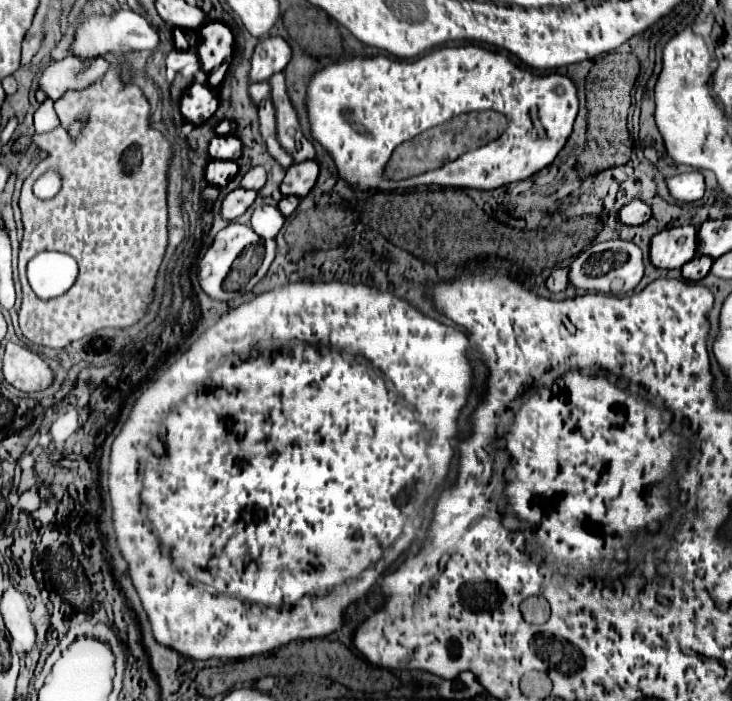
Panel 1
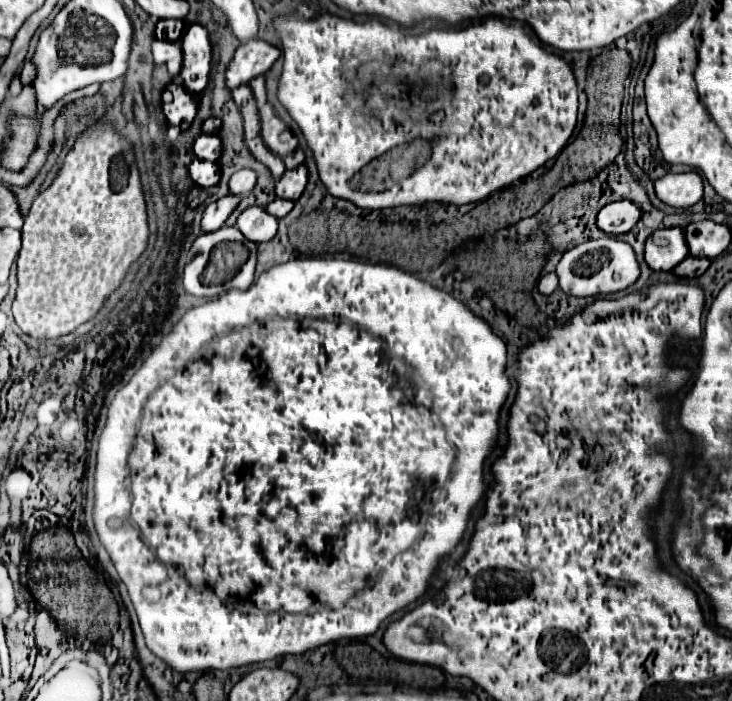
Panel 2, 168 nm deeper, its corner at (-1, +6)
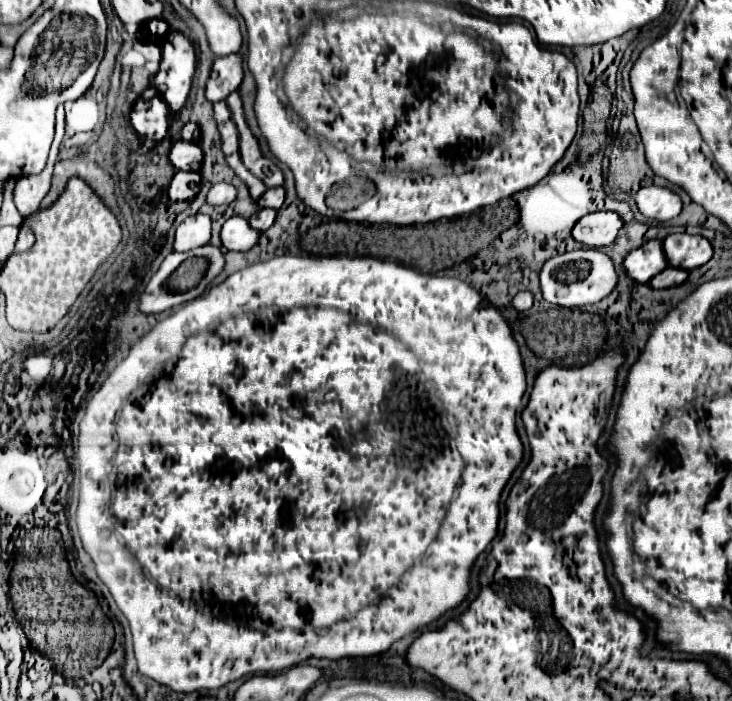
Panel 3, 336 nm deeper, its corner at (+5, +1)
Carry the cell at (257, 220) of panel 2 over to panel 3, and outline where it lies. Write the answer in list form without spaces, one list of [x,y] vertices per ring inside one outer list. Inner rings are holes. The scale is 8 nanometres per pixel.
[[[232,216],[230,220],[224,222],[220,238],[222,238],[224,248],[246,252],[246,250],[256,246],[256,242],[260,238],[260,232],[256,228],[252,228],[246,218]]]

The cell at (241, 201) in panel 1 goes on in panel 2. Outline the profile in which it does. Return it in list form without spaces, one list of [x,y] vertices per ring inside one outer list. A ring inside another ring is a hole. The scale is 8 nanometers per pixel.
[[[226,195],[210,205],[206,205],[204,213],[202,213],[202,221],[200,221],[200,229],[202,233],[212,233],[216,229],[220,229],[226,221],[226,217],[234,211],[234,207],[240,203],[238,195]]]

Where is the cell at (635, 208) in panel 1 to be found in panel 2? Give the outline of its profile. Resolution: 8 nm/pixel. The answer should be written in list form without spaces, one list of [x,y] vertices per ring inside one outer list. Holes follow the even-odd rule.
[[[614,201],[600,209],[596,215],[596,227],[608,235],[622,235],[628,233],[640,217],[642,211],[632,201]]]

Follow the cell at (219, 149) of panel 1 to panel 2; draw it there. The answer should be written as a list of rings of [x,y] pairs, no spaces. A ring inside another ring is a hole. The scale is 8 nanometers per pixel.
[[[200,135],[200,137],[196,137],[192,151],[198,159],[214,163],[214,161],[218,161],[218,157],[222,153],[222,143],[216,135]]]

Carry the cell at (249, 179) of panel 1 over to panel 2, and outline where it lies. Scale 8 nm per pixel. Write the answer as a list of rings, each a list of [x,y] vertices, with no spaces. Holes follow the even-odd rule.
[[[242,169],[230,177],[228,189],[232,195],[244,197],[254,189],[254,185],[256,185],[256,173],[252,169]]]

